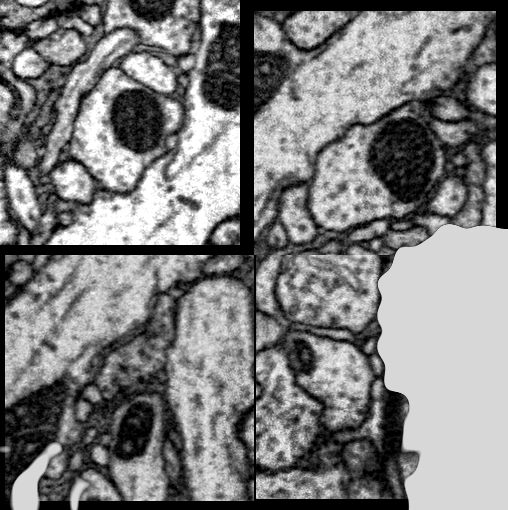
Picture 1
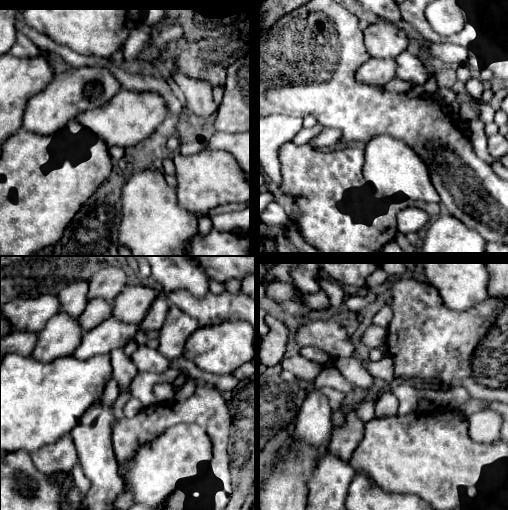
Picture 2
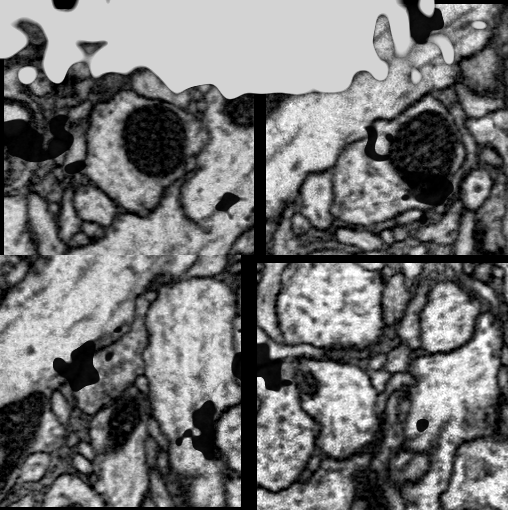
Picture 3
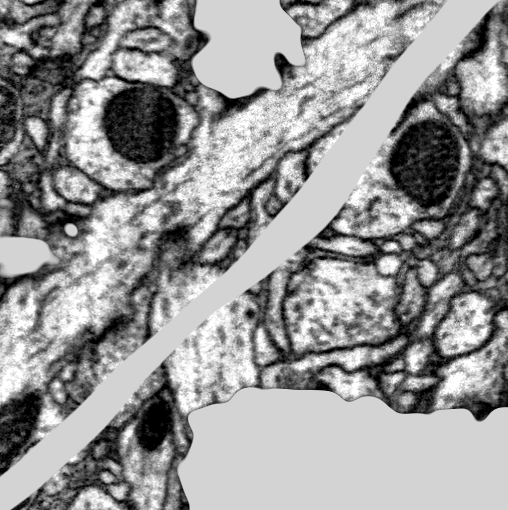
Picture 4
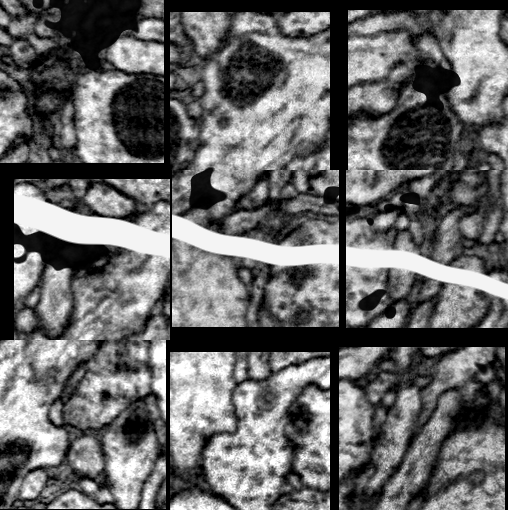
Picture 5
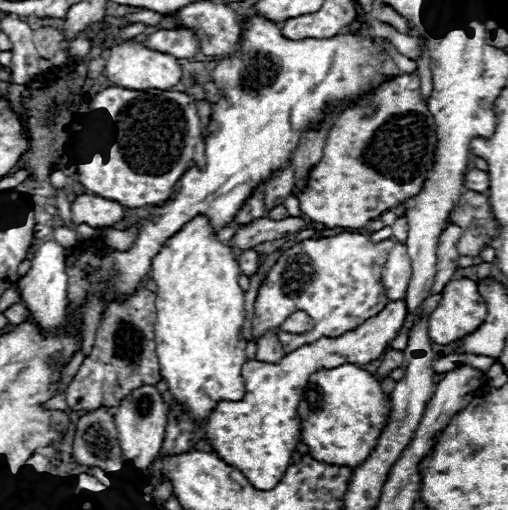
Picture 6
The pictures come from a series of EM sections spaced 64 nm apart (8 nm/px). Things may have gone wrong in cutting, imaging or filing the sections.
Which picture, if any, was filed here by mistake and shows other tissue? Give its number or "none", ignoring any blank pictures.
2

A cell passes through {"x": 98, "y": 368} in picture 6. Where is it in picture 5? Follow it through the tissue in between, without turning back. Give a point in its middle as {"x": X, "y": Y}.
{"x": 119, "y": 376}

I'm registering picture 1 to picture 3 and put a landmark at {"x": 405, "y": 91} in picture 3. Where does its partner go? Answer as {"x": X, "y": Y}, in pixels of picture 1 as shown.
{"x": 381, "y": 98}

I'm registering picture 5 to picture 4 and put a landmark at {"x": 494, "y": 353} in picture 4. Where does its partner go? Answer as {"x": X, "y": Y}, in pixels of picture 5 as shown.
{"x": 475, "y": 353}

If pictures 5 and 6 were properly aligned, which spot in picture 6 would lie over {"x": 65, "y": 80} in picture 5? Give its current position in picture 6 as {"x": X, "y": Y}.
{"x": 68, "y": 97}

